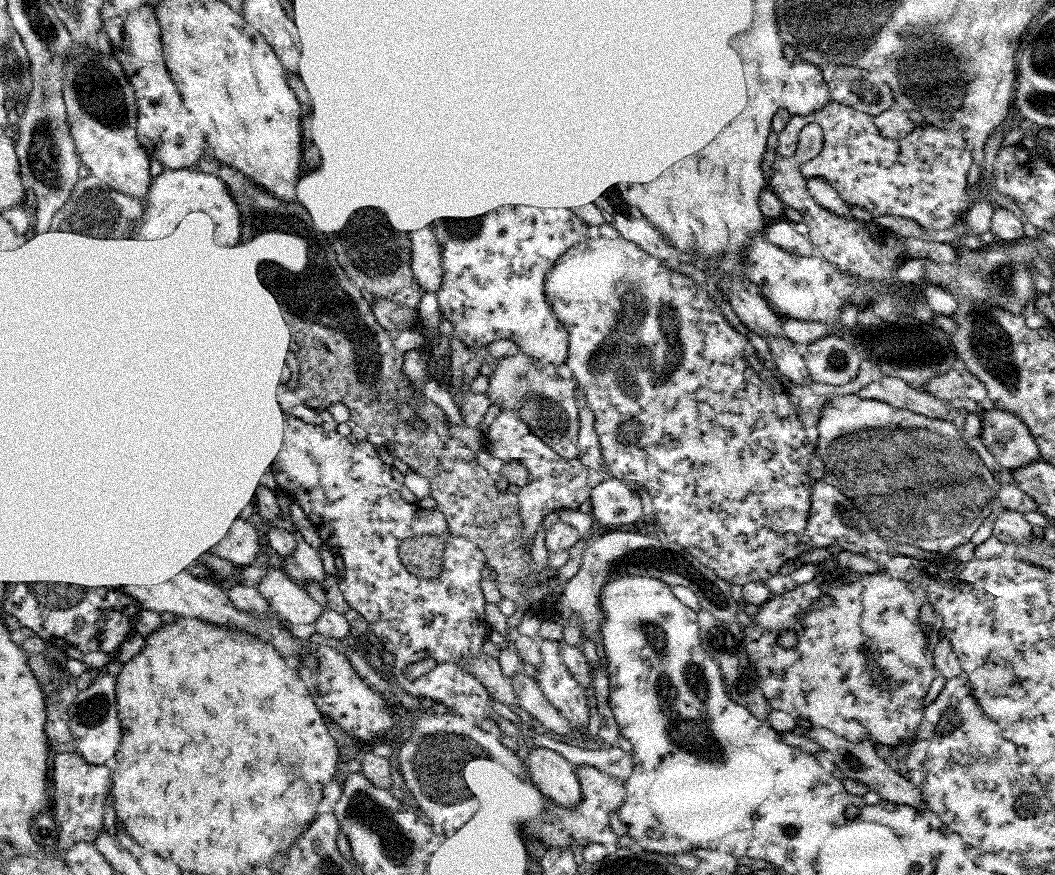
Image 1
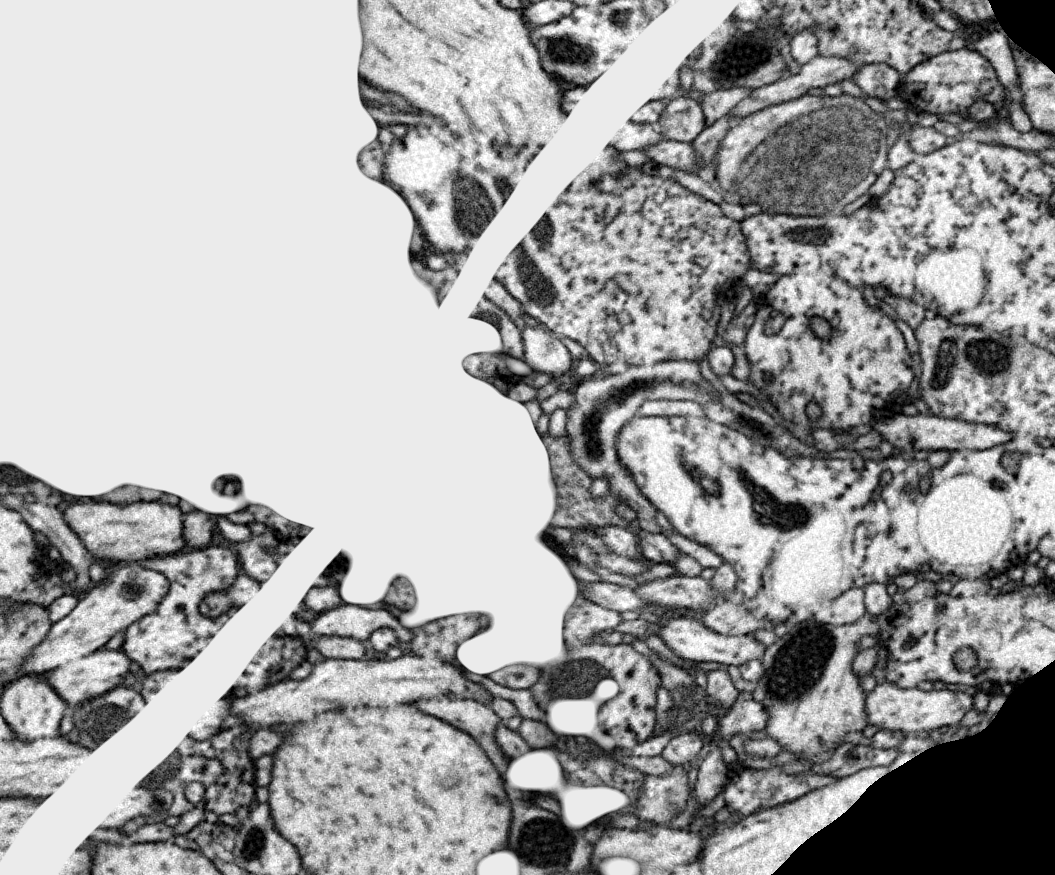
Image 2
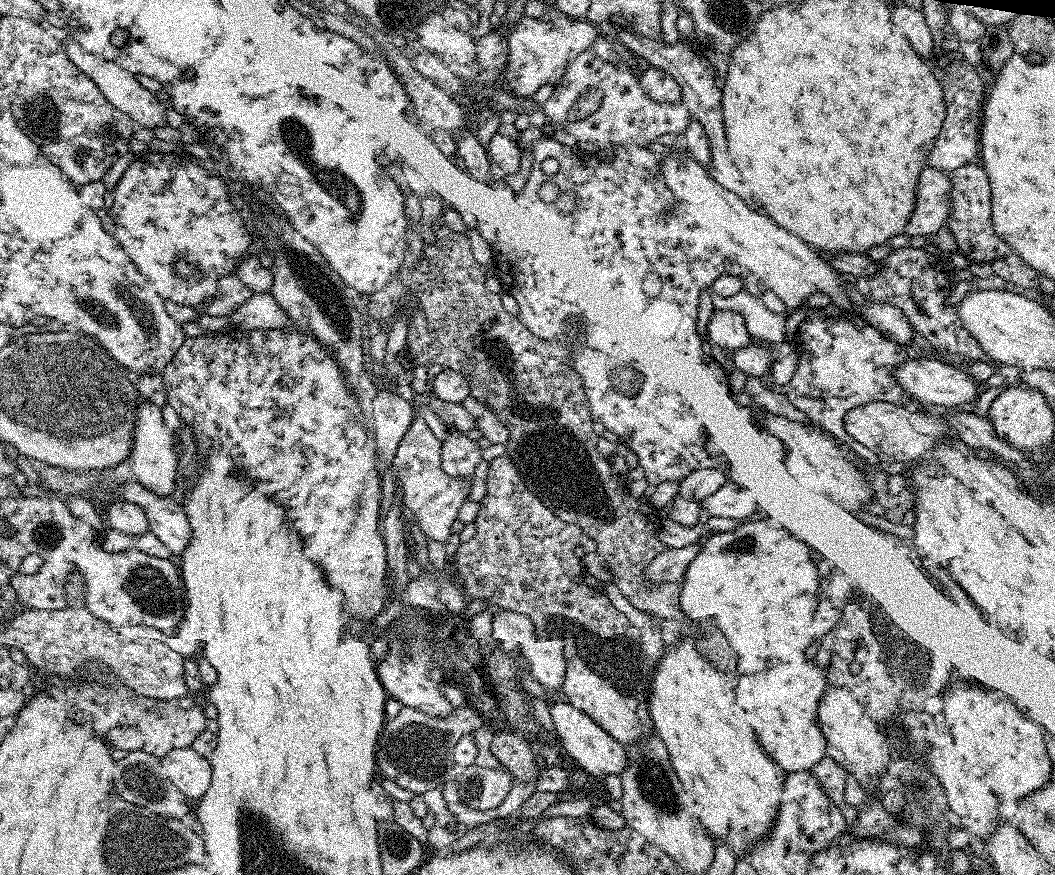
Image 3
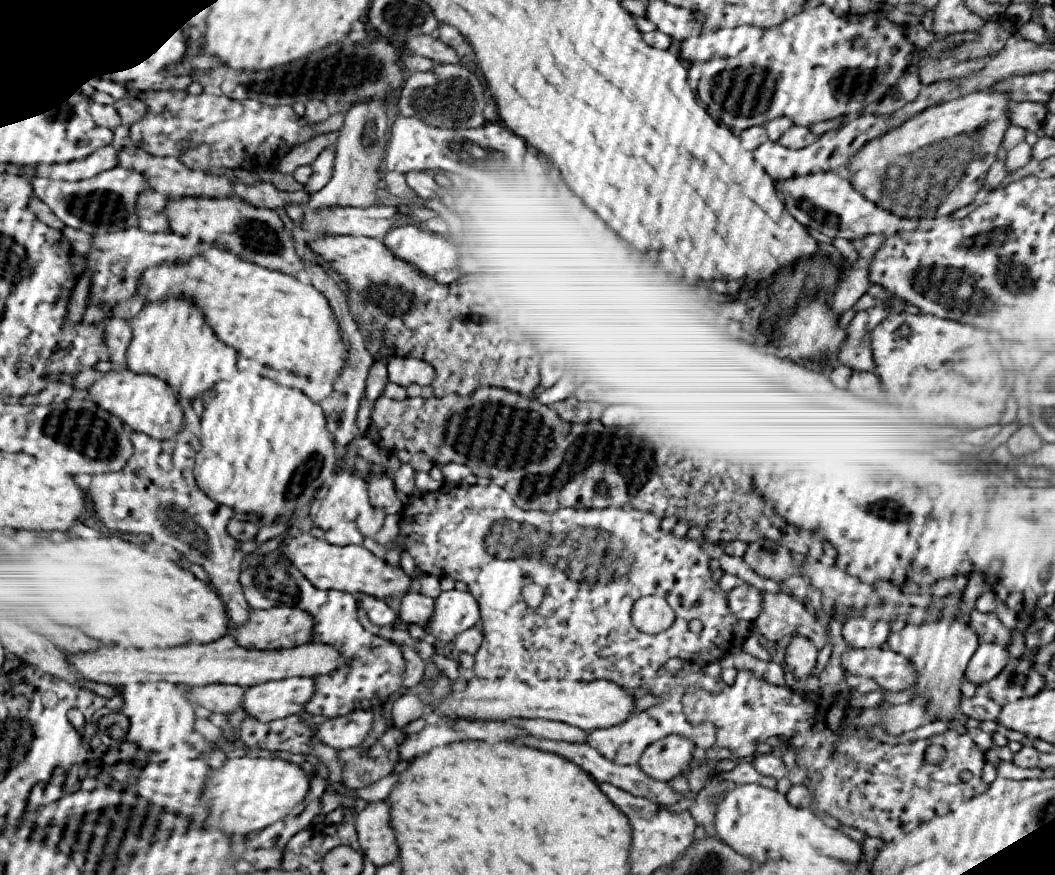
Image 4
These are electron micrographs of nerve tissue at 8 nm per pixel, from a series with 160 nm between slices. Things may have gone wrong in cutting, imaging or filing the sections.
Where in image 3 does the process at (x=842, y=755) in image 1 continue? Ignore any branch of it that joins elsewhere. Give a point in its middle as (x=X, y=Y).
(x=123, y=90)

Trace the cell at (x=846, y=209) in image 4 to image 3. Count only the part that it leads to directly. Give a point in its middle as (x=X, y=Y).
(x=153, y=458)

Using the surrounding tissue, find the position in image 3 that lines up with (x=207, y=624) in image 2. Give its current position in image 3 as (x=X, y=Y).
(x=844, y=365)

